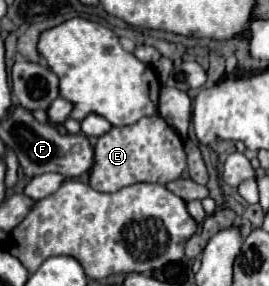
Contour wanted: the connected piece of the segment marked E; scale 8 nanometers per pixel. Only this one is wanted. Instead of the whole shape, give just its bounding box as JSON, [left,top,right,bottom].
[88,114,186,192]

